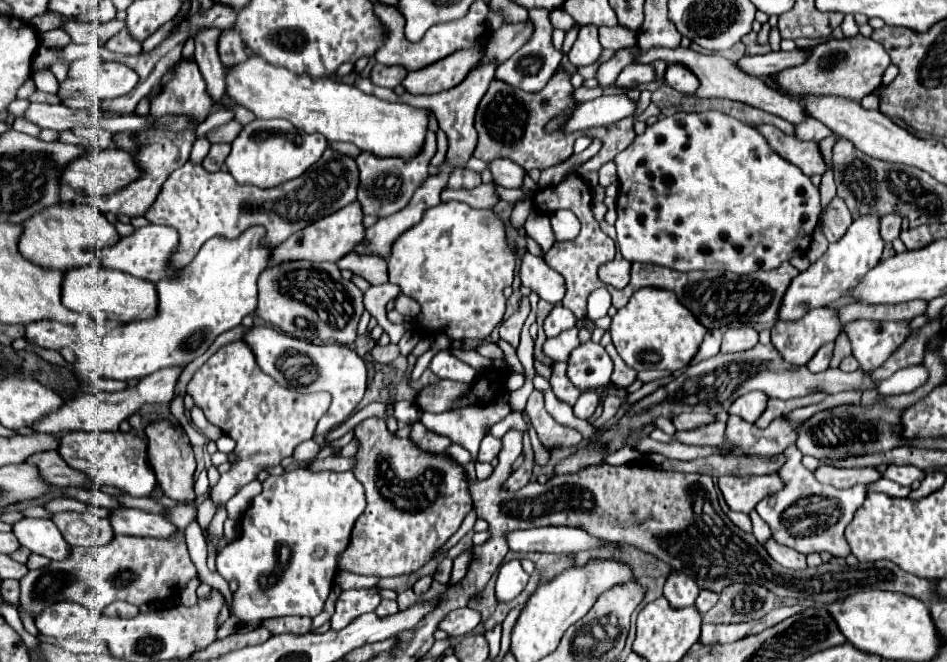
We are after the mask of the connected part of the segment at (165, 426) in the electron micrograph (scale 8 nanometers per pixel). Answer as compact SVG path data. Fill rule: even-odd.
M157 421L151 423L147 429L147 449L149 449L149 463L155 471L157 483L163 489L163 493L181 505L195 505L195 459L193 449L189 445L189 439L181 427L175 427L169 421Z

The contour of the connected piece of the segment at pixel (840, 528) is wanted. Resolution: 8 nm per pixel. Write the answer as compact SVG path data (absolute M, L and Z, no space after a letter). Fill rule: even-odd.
M793 445L785 449L787 461L779 469L781 479L785 479L785 491L779 491L777 495L769 495L763 501L757 503L759 517L771 527L773 539L781 545L793 547L799 553L821 553L829 551L833 557L847 557L849 545L843 537L845 527L853 519L853 511L863 503L867 487L855 485L849 489L837 489L833 485L823 485L813 479L811 471L807 471L801 465L801 451Z

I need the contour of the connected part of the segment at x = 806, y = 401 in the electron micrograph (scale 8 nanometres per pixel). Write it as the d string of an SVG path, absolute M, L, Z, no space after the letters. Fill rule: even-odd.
M817 391L817 393L809 393L805 397L795 397L795 399L787 399L787 401L783 401L783 399L769 399L769 405L767 405L765 413L755 421L755 425L763 429L773 419L777 419L777 417L781 417L781 415L785 415L785 413L797 409L797 407L807 407L807 405L813 405L813 403L821 403L825 397L827 395L823 391Z

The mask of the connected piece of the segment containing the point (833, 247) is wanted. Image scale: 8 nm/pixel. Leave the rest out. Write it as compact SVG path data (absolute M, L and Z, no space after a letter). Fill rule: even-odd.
M859 217L857 221L851 223L847 233L839 241L829 243L827 253L817 263L813 263L807 271L799 273L791 281L789 289L781 299L777 321L799 321L811 309L841 299L879 263L881 253L883 253L883 239L879 237L879 219Z

